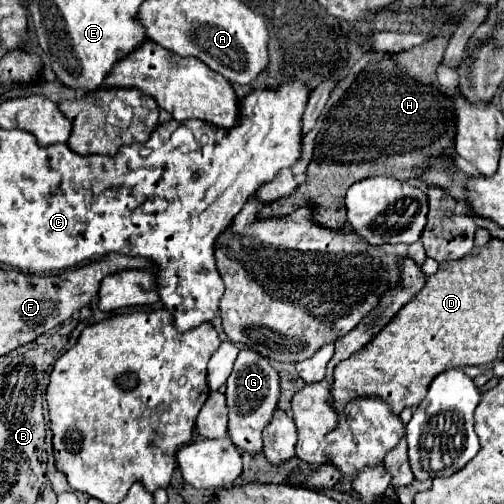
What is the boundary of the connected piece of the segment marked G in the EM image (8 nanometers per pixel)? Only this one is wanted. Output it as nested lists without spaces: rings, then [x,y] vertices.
[[[245,348],[239,352],[233,372],[227,378],[227,408],[229,408],[229,424],[227,432],[233,444],[241,450],[247,450],[251,454],[263,450],[263,428],[269,424],[273,418],[273,412],[277,410],[277,400],[279,400],[279,376],[271,368],[269,360],[263,358],[261,354]]]

